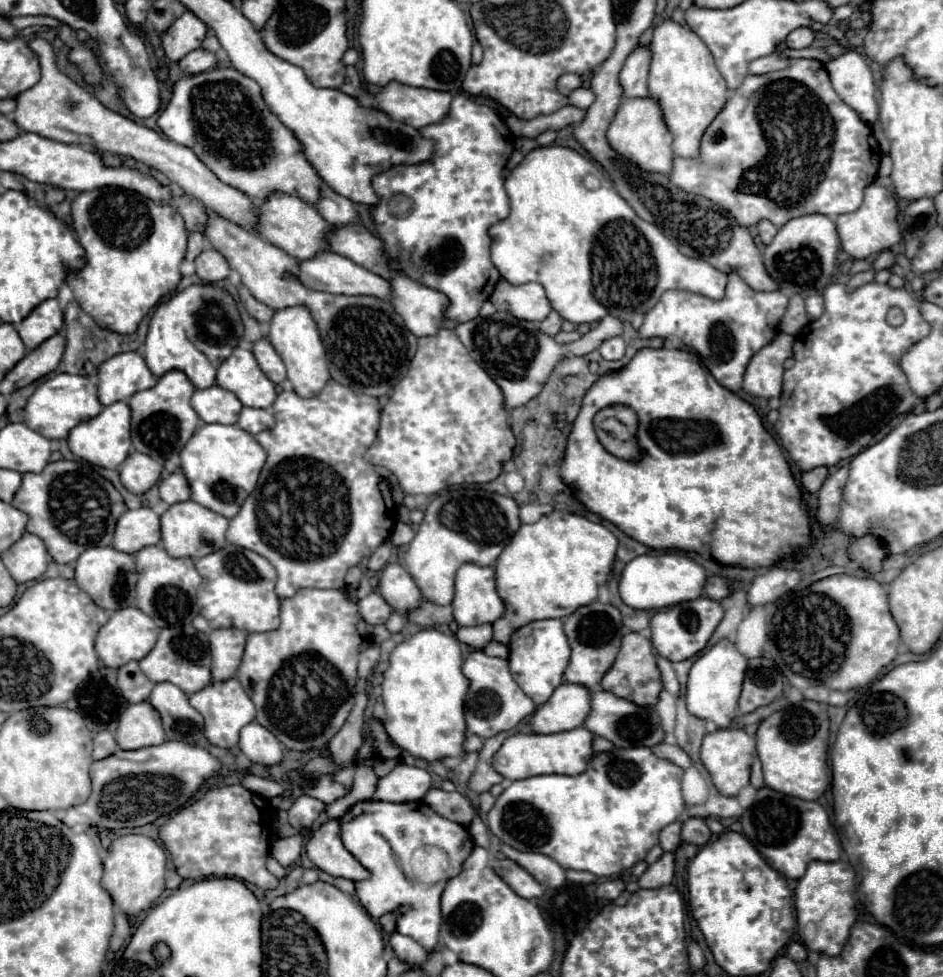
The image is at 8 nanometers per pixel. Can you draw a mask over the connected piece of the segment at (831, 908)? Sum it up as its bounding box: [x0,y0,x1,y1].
[795,861,855,955]

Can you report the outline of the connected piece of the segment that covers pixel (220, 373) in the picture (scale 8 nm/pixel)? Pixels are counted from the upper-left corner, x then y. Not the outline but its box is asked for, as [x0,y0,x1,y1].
[217,347,277,409]

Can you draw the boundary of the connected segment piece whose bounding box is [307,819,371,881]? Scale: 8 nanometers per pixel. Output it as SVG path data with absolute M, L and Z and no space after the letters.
M337 819L323 823L313 833L307 843L307 855L319 869L333 877L345 877L351 881L363 881L371 877L371 873L343 847Z

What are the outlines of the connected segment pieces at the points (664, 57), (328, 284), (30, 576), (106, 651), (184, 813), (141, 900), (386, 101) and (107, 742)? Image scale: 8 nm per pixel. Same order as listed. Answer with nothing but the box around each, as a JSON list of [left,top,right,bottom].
[[649,21,727,159],[299,253,393,299],[1,533,47,583],[95,607,159,669],[159,785,279,889],[101,835,165,915],[365,83,453,129],[93,731,119,759]]

